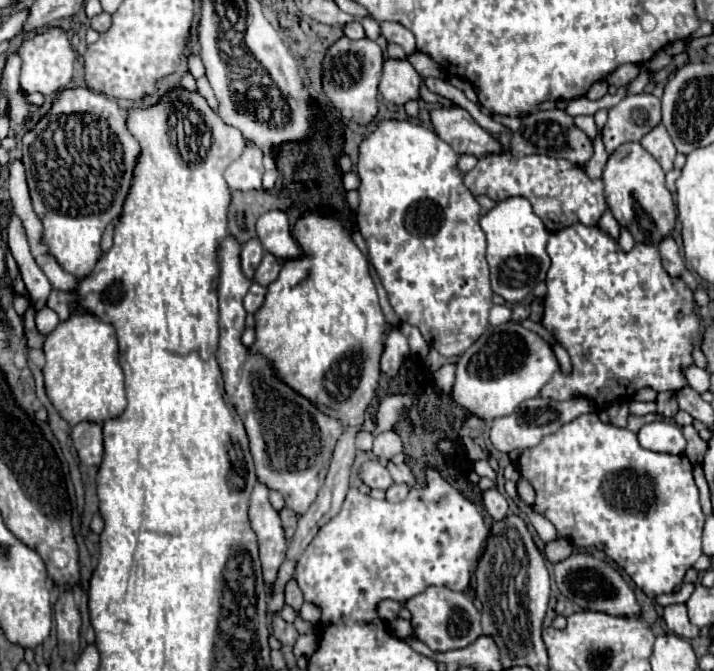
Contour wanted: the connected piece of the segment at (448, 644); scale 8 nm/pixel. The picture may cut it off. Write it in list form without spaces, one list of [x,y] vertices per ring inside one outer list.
[[[430,586],[422,594],[416,594],[406,602],[412,618],[410,624],[414,628],[414,636],[426,642],[432,650],[454,650],[464,648],[474,642],[480,634],[480,612],[476,610],[472,598],[464,592],[454,592],[446,586]]]

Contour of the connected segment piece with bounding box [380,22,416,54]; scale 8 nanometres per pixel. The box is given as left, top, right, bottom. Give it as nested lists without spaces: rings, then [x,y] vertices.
[[[380,22],[380,30],[382,30],[382,36],[386,40],[400,44],[406,54],[412,54],[416,50],[414,34],[408,28],[404,28],[402,24],[398,24],[398,22]]]

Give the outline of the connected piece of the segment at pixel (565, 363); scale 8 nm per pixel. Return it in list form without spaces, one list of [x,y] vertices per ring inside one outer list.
[[[560,344],[551,346],[562,371],[570,372],[572,364],[568,352]]]

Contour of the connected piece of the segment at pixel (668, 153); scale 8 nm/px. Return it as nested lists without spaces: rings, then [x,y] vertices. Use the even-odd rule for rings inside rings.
[[[662,122],[654,130],[650,130],[650,134],[646,134],[640,140],[640,144],[660,162],[660,166],[662,166],[664,172],[672,170],[674,156],[676,156],[676,148],[674,148],[674,144],[670,140],[668,130],[662,126]]]

